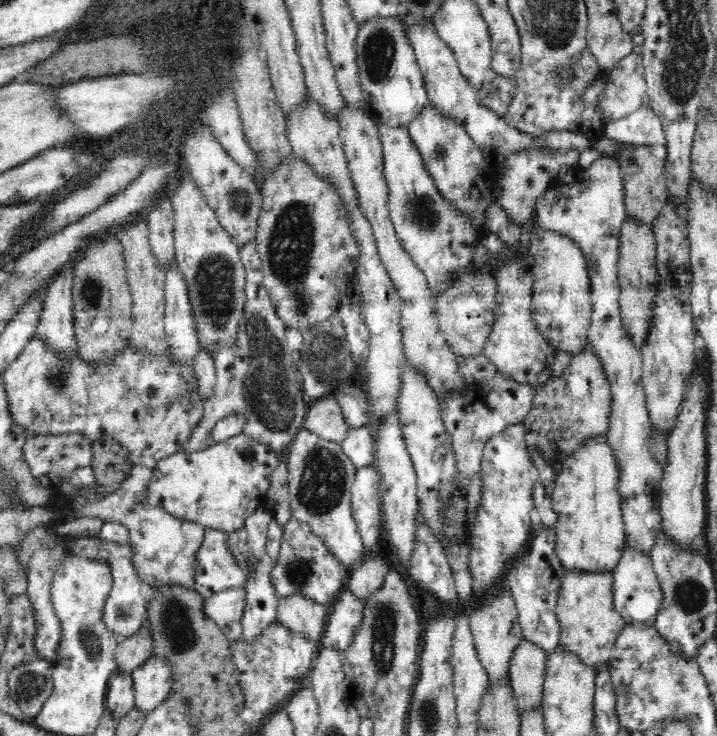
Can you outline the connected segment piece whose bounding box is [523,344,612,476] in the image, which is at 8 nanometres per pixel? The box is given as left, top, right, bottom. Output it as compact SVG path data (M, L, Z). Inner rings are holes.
M584 345L582 350L571 355L569 365L560 376L552 374L537 393L532 408L524 420L525 441L528 448L533 448L558 473L561 464L568 456L596 435L607 435L611 409L612 391L606 378L600 357L592 351L592 345Z

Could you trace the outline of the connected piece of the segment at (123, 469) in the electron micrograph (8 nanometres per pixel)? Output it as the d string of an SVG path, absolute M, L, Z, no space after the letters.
M99 439L93 442L91 467L94 471L96 489L105 496L114 494L119 484L130 474L132 461L128 450L111 439Z

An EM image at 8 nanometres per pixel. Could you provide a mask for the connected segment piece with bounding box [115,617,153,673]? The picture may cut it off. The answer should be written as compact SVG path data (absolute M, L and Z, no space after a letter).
M146 617L140 630L117 646L115 652L117 668L123 673L131 673L142 665L152 652L153 638L150 625L148 625L148 617Z

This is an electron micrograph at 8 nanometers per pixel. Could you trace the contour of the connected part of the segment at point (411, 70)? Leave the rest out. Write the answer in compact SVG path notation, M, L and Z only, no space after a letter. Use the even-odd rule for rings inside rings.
M398 17L378 18L364 22L364 26L359 28L358 36L356 36L355 51L364 103L368 103L367 113L375 117L378 123L407 128L407 124L429 103L429 99L414 47L407 40L403 24Z

